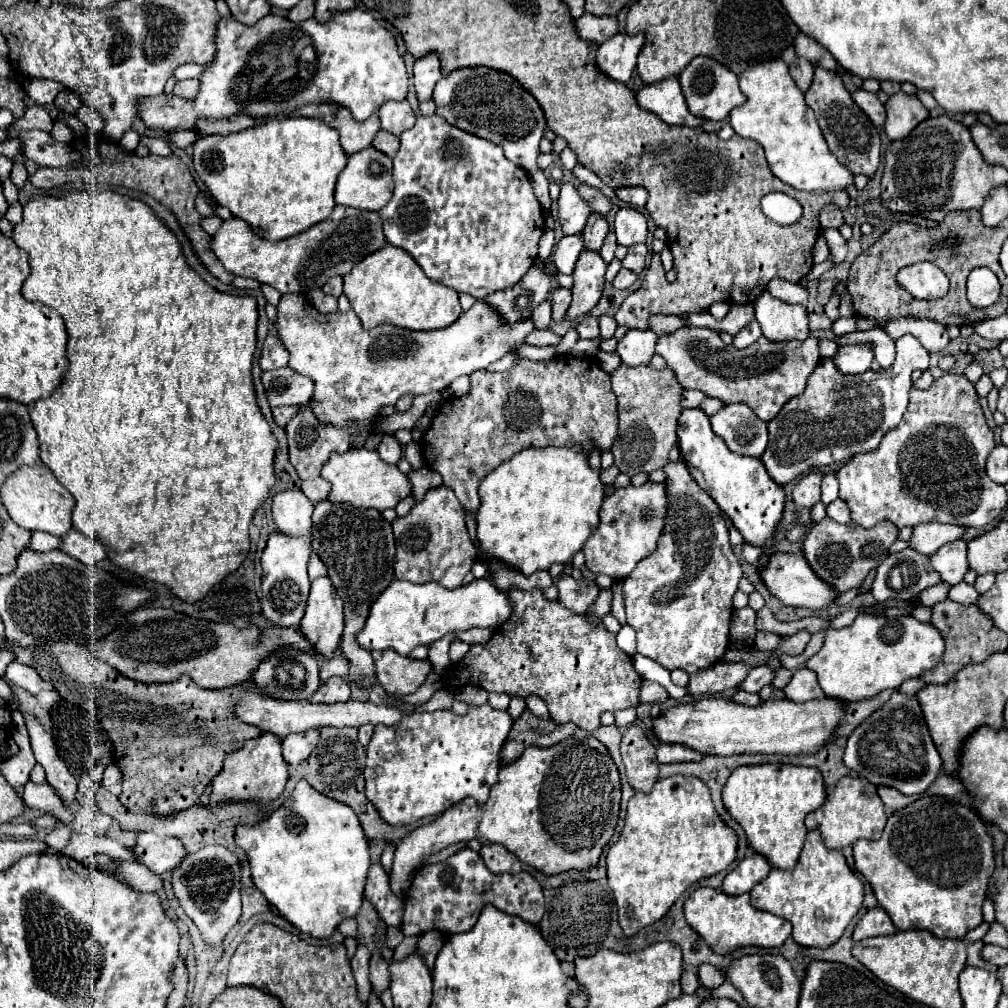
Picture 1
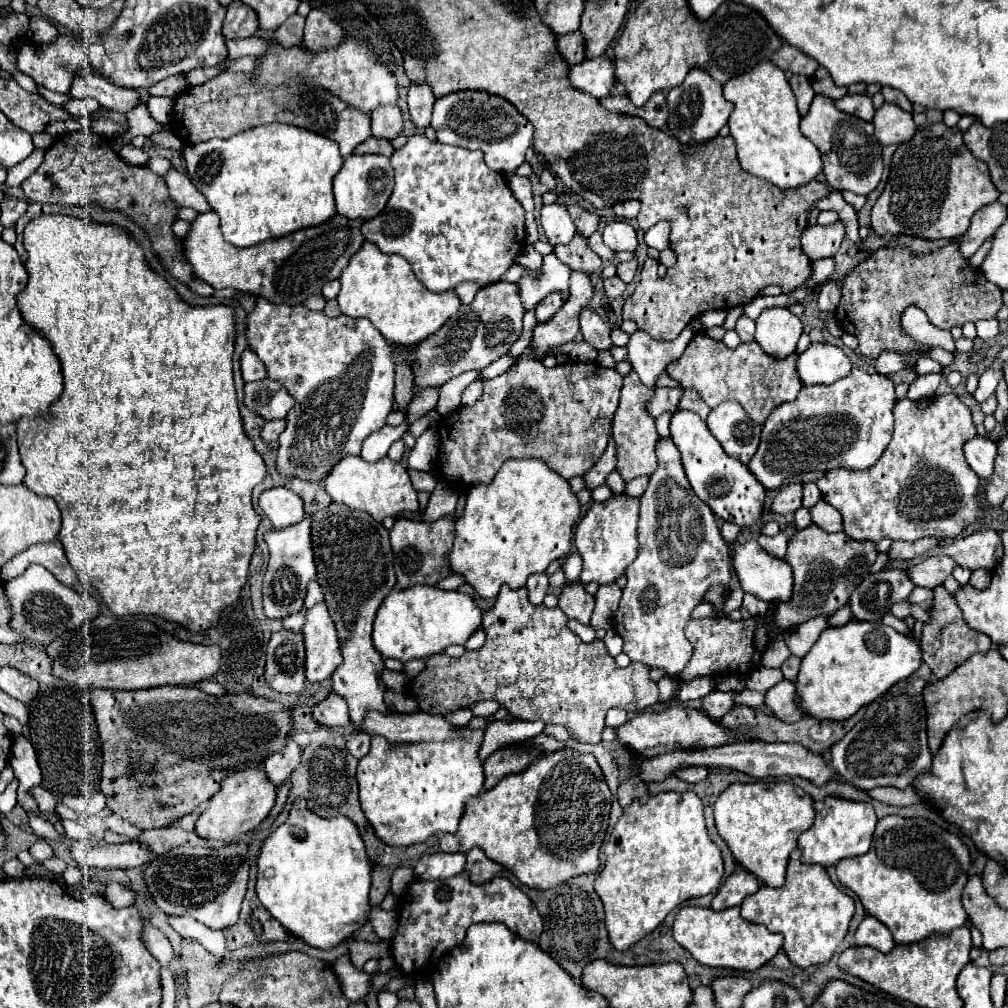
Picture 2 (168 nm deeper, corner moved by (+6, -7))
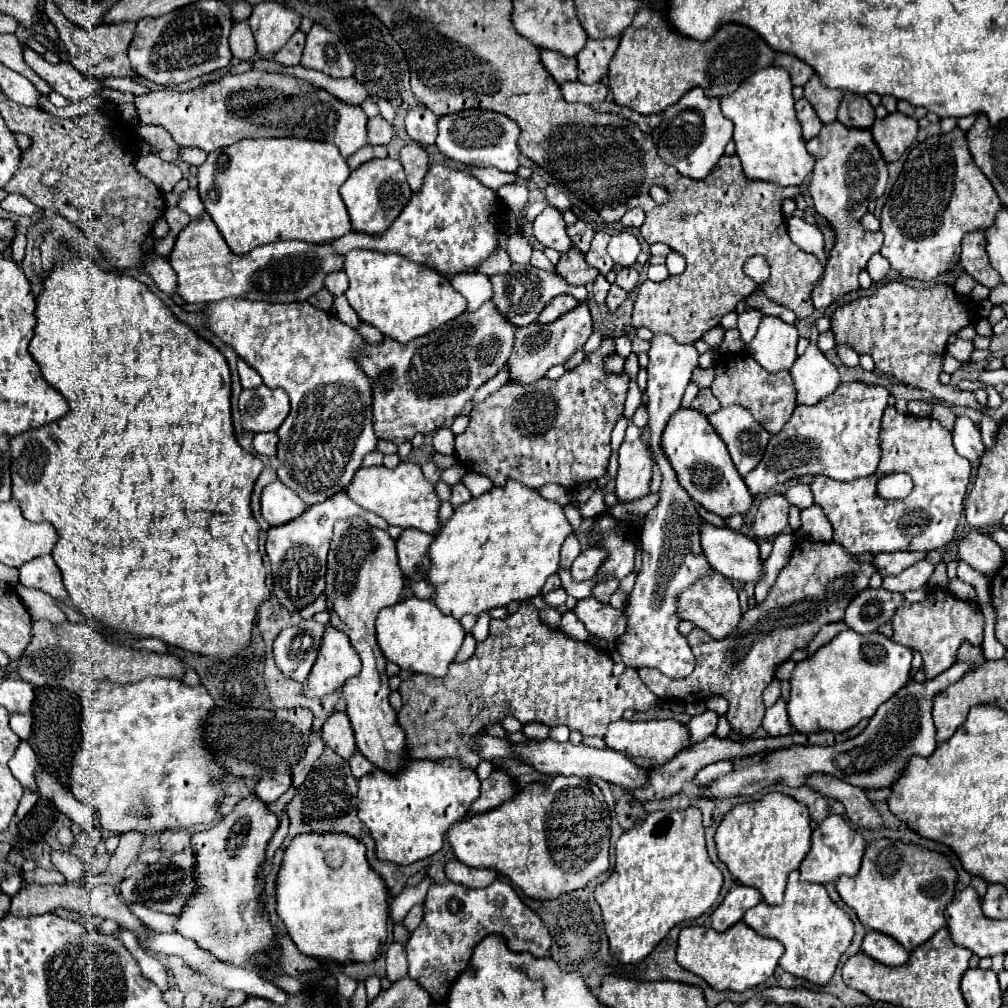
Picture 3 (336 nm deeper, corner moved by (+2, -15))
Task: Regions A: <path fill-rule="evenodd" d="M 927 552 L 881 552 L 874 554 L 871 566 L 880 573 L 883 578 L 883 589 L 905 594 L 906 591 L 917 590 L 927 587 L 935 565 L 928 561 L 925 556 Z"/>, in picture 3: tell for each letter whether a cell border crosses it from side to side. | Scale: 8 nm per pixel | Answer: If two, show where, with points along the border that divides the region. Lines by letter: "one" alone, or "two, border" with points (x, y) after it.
A: two, border (925, 558), (917, 560), (896, 574), (882, 577)

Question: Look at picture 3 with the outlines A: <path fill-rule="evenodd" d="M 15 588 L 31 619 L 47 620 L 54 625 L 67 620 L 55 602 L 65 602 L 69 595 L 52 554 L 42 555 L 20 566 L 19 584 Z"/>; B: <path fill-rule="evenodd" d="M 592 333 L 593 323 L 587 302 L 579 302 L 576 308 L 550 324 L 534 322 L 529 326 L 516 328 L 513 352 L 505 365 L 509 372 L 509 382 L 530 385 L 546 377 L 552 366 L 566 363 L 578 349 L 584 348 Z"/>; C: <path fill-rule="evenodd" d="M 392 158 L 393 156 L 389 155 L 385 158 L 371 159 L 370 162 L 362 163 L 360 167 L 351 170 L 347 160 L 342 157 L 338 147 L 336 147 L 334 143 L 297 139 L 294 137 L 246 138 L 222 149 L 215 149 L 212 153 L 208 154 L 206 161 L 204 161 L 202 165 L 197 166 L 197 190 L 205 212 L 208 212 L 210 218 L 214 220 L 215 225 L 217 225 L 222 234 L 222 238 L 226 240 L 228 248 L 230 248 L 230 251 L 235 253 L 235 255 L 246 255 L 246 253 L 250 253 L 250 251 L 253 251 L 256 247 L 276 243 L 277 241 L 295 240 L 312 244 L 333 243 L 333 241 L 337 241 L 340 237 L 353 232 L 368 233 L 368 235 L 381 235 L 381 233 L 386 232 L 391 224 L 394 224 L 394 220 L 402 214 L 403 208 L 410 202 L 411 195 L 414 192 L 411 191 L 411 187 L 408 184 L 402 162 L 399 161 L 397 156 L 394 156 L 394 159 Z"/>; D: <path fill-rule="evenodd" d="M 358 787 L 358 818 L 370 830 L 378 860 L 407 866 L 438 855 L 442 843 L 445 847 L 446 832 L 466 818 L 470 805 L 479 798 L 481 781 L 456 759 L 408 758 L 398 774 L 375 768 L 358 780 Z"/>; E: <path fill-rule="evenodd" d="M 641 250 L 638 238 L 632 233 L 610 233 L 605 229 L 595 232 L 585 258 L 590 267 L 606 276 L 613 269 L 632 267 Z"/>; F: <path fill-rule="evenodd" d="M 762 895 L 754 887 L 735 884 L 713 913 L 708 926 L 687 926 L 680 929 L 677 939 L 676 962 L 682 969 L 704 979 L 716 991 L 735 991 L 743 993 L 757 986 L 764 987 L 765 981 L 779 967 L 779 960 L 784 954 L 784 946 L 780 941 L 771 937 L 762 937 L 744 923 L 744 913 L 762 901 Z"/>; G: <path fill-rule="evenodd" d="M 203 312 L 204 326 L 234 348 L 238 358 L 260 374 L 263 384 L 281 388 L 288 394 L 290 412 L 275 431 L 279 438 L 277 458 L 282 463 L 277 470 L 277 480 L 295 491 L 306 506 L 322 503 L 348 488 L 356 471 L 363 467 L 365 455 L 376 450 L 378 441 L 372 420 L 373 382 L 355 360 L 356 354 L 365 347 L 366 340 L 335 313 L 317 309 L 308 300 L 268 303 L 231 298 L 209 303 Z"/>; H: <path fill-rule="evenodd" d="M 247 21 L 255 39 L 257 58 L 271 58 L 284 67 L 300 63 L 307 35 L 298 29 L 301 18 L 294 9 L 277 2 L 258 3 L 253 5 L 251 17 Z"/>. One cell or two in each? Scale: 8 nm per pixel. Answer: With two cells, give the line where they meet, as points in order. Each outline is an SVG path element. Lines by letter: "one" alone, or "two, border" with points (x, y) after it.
A: two, border (18, 584), (41, 590), (55, 599)
B: one
C: two, border (351, 170), (338, 191), (346, 207), (349, 221), (355, 231)
D: one
E: two, border (611, 233), (606, 251), (616, 267)
F: two, border (742, 920), (738, 920), (722, 931), (716, 930), (710, 924)
G: one
H: two, border (298, 29), (289, 38), (289, 41), (270, 57)

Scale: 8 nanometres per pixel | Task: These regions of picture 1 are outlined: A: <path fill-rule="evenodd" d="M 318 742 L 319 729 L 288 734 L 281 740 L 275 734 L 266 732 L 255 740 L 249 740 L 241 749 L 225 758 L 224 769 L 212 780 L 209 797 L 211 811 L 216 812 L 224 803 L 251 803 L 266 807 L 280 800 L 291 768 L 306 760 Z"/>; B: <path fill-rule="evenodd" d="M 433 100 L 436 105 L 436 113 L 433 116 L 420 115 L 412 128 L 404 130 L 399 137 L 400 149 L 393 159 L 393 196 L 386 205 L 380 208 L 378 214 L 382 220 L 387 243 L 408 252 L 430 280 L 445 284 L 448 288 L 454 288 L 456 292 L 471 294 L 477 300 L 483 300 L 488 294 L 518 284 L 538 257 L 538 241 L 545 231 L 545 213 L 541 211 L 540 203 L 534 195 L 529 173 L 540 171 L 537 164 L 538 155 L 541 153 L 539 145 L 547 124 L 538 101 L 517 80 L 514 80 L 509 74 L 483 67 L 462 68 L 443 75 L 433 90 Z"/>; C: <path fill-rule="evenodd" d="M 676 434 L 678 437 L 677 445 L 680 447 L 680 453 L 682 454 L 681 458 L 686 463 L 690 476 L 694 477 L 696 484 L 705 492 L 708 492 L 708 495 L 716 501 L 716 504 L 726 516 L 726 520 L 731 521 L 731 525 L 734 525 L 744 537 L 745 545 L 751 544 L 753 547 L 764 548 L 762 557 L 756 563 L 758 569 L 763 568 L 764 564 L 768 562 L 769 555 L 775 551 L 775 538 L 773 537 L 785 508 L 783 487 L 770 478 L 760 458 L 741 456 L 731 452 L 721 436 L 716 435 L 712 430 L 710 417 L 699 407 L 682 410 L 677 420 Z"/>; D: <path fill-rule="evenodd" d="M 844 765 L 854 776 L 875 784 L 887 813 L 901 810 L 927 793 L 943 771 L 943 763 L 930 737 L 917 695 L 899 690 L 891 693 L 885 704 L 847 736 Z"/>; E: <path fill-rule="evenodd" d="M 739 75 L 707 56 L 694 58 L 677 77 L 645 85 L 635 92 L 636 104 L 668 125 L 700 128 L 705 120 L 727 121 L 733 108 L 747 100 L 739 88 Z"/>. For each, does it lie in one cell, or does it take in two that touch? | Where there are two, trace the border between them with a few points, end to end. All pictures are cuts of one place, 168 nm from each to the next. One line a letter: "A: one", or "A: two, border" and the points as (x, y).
A: two, border (280, 740), (281, 755), (290, 768)
B: two, border (435, 114), (455, 127), (496, 143), (502, 149), (507, 159), (522, 167), (528, 173)
C: one
D: two, border (877, 787), (885, 785), (893, 787), (906, 795), (917, 797)
E: two, border (677, 76), (687, 109), (693, 115), (705, 119)

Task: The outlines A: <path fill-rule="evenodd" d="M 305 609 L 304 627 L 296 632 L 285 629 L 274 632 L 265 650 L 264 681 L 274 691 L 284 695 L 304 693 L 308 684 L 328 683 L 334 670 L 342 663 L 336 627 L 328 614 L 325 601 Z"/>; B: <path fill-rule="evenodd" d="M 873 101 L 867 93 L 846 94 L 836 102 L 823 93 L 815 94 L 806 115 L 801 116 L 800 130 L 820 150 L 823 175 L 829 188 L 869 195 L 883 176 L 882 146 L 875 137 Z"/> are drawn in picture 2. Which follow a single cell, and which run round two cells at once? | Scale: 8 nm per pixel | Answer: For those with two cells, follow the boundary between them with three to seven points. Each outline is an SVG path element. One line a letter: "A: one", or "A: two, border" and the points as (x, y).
A: two, border (301, 630), (304, 646), (304, 674), (309, 683)
B: two, border (835, 102), (834, 104), (840, 110), (871, 122)

